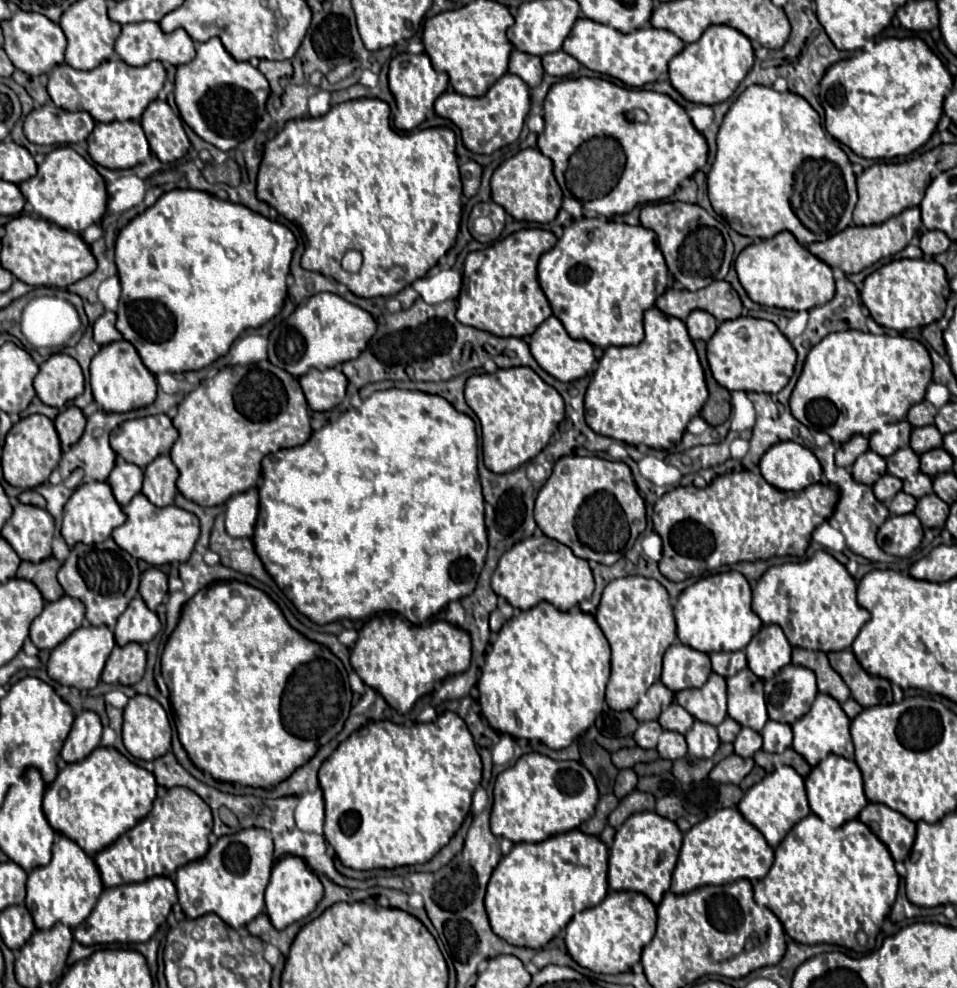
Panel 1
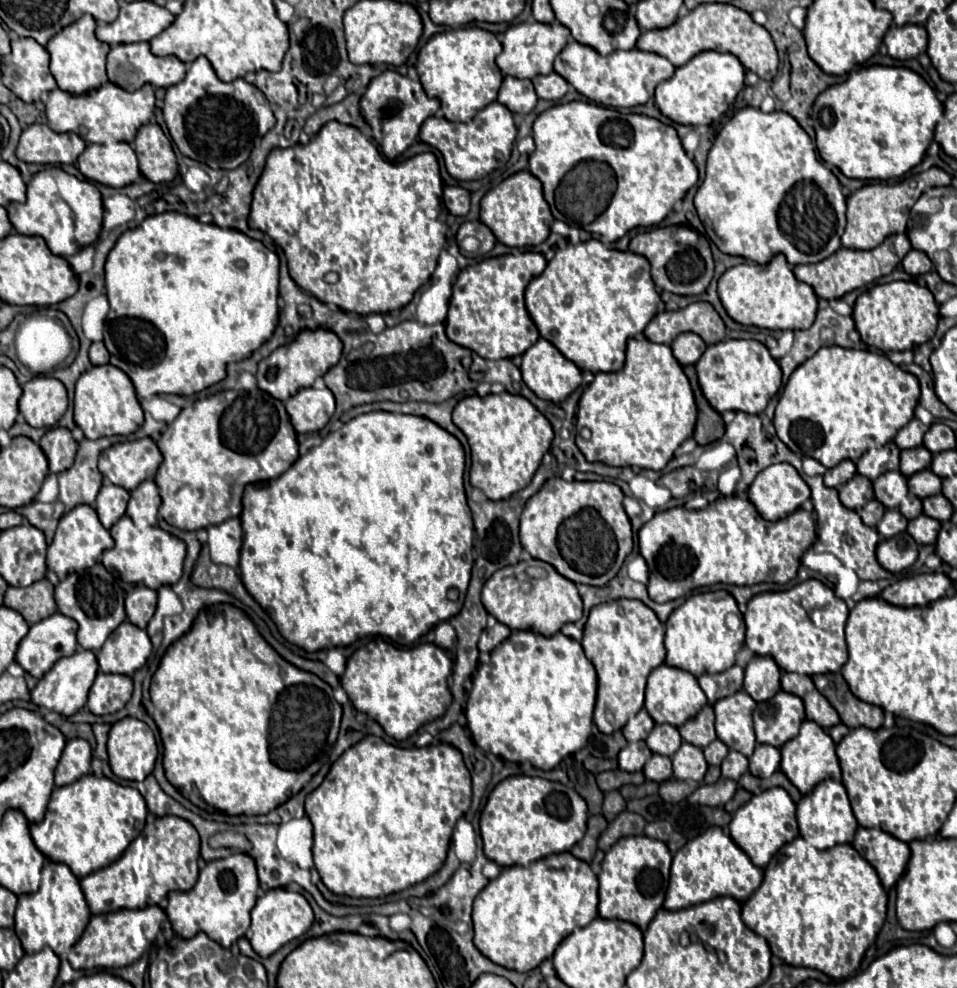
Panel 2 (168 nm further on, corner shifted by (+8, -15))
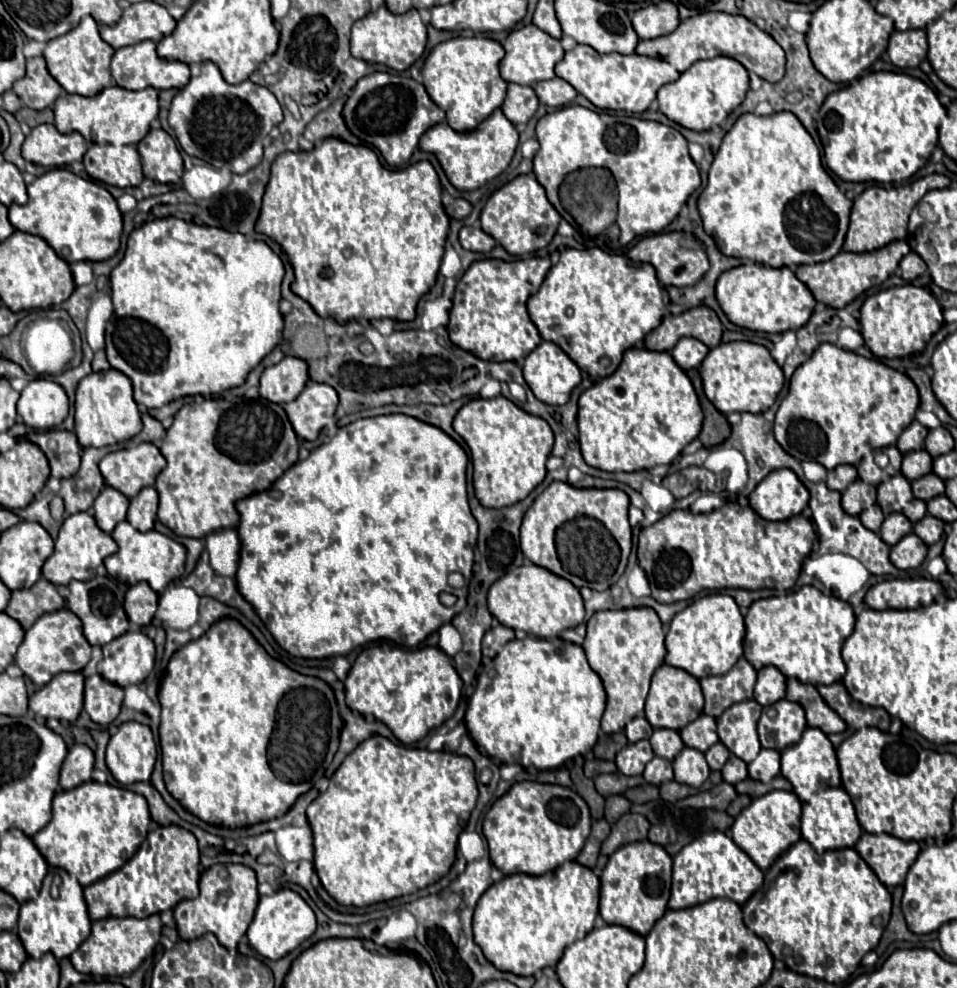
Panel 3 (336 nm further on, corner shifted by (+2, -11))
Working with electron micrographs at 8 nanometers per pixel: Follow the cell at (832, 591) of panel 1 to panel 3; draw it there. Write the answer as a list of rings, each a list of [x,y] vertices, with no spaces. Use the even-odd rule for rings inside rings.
[[[802,586],[798,592],[784,596],[772,596],[756,600],[746,614],[746,636],[744,636],[744,658],[754,664],[756,670],[762,666],[776,666],[784,676],[798,678],[810,684],[832,684],[842,680],[846,674],[846,662],[842,658],[842,646],[854,630],[854,610],[848,602],[836,596],[820,592],[816,586]]]

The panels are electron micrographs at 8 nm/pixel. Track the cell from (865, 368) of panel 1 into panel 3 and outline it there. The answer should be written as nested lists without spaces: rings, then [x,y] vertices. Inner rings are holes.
[[[826,342],[796,368],[788,396],[776,412],[774,436],[800,462],[814,460],[826,470],[840,464],[858,466],[864,444],[872,448],[896,444],[902,430],[914,420],[918,404],[918,388],[906,374],[876,358],[864,358]]]

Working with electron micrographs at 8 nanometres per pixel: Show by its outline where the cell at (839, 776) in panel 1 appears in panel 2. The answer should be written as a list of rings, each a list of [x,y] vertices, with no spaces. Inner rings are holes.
[[[832,780],[820,782],[810,794],[802,796],[802,800],[797,803],[796,818],[800,836],[818,850],[826,850],[836,844],[852,844],[854,832],[858,828],[858,822],[848,802],[846,788],[840,782],[832,782]]]

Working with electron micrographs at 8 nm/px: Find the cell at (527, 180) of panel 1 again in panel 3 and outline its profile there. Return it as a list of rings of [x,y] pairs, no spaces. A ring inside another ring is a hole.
[[[520,174],[488,198],[480,214],[480,222],[482,222],[484,232],[494,236],[494,240],[498,240],[510,254],[520,256],[520,254],[528,254],[550,244],[552,236],[556,234],[560,214],[548,202],[546,192],[542,184],[536,180],[536,176]]]

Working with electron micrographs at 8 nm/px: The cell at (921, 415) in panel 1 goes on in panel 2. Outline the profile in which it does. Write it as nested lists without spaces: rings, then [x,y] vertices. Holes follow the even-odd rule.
[[[912,418],[904,428],[900,428],[900,432],[896,434],[894,442],[898,448],[916,448],[922,444],[924,440],[924,434],[926,434],[926,426],[918,420],[918,418]]]

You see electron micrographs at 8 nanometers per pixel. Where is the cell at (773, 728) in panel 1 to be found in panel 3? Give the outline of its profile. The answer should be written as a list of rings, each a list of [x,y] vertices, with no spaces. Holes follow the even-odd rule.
[[[762,748],[760,754],[748,764],[748,776],[760,782],[770,782],[780,772],[780,752]]]

